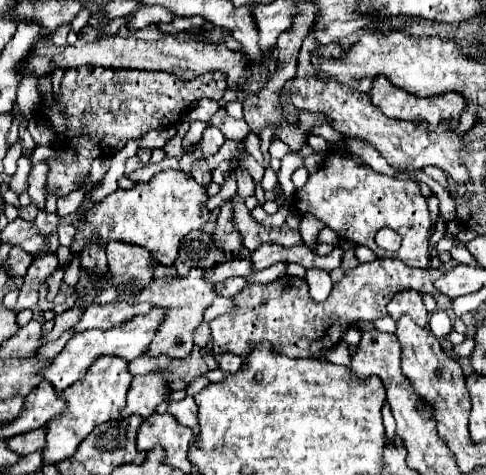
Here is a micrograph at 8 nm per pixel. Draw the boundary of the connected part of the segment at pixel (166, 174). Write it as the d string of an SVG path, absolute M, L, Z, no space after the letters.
M162 170L148 184L136 184L130 190L116 190L104 198L104 202L92 206L84 212L80 224L82 228L76 232L74 242L70 246L72 254L82 254L84 246L92 238L100 238L100 246L106 248L108 242L120 240L126 244L136 244L146 248L158 264L172 266L178 256L180 240L194 228L202 228L208 222L210 212L206 210L206 188L196 184L188 174L178 170Z

